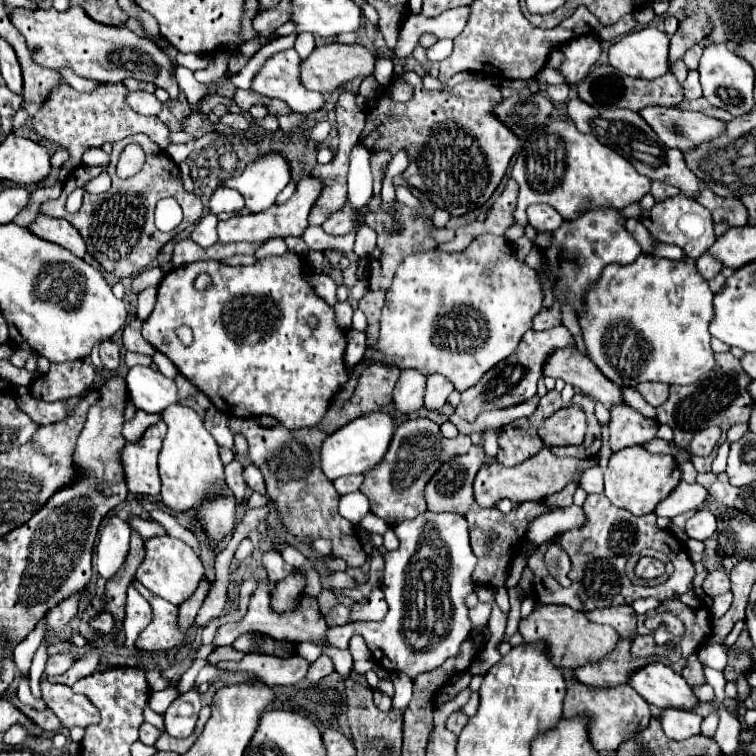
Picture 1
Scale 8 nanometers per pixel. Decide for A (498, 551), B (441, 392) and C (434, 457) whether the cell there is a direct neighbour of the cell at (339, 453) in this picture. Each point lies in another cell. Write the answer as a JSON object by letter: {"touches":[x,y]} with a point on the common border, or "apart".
{"A":"apart","B":"apart","C":{"touches":[384,453]}}

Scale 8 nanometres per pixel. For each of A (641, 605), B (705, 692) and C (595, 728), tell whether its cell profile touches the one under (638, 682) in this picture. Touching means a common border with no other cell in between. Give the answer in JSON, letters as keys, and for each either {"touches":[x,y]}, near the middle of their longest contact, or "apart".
{"A":"apart","B":{"touches":[695,694]},"C":{"touches":[639,694]}}

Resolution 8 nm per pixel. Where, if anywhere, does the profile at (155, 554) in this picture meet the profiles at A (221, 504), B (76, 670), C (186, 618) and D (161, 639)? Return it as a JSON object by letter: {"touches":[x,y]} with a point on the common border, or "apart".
{"A":"apart","B":"apart","C":{"touches":[193,592]},"D":{"touches":[154,593]}}

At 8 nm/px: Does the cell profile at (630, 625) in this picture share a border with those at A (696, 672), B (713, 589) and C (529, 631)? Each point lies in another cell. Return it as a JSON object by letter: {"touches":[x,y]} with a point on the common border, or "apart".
{"A":"apart","B":"apart","C":{"touches":[602,623]}}

